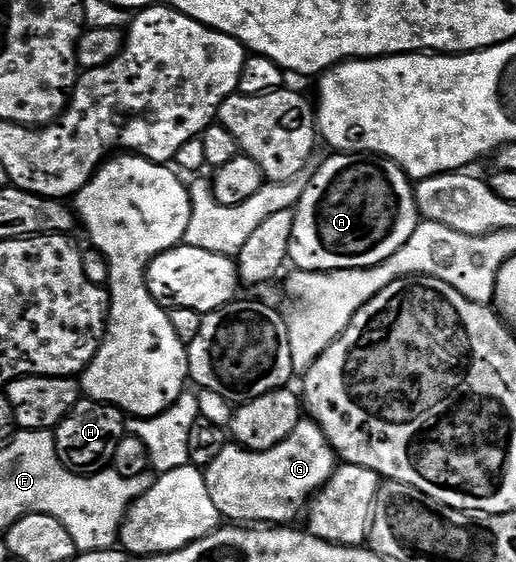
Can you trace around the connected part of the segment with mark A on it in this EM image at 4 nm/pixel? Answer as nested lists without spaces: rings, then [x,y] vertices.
[[[333,152],[330,158],[309,174],[309,183],[293,210],[293,231],[289,262],[299,270],[358,270],[371,268],[387,256],[395,256],[419,221],[417,191],[398,162],[380,156]]]

